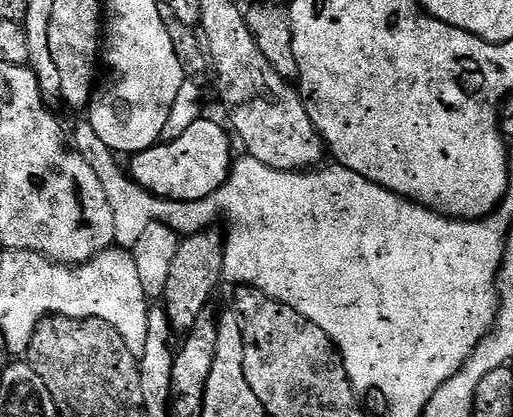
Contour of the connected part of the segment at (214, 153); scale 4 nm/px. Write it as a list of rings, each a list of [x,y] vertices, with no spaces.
[[[207,118],[198,119],[194,126],[189,126],[180,137],[158,143],[144,152],[135,153],[131,157],[132,180],[147,192],[153,192],[155,196],[161,196],[164,200],[194,202],[214,194],[232,173],[234,163],[234,140],[229,129],[221,124]]]

